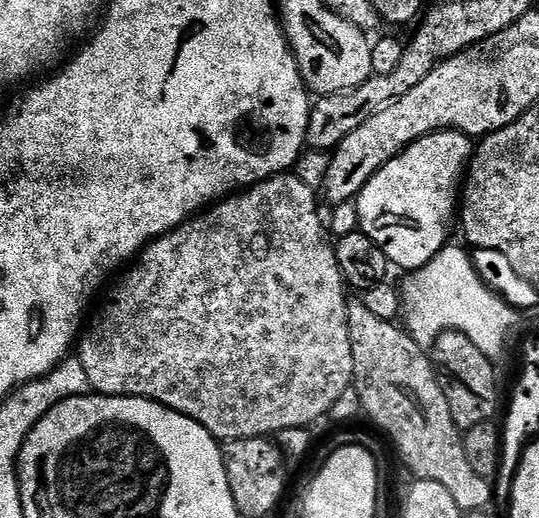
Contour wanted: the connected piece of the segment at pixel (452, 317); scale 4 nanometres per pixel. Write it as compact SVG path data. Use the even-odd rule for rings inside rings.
M448 244L423 268L412 271L401 295L405 303L406 331L423 351L434 348L437 338L446 331L465 334L486 357L498 361L507 336L519 316L515 309L488 290L470 256L459 246Z

